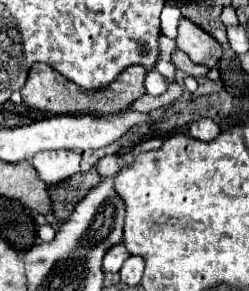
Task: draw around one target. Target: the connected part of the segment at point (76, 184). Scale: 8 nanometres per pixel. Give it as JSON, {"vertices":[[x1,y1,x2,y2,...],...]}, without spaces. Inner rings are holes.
{"vertices":[[92,168,88,172,80,172,66,180,64,184,56,184,50,188,50,198,52,198,52,210,58,222,66,222,68,216,72,214,74,206,98,184,100,176]]}

